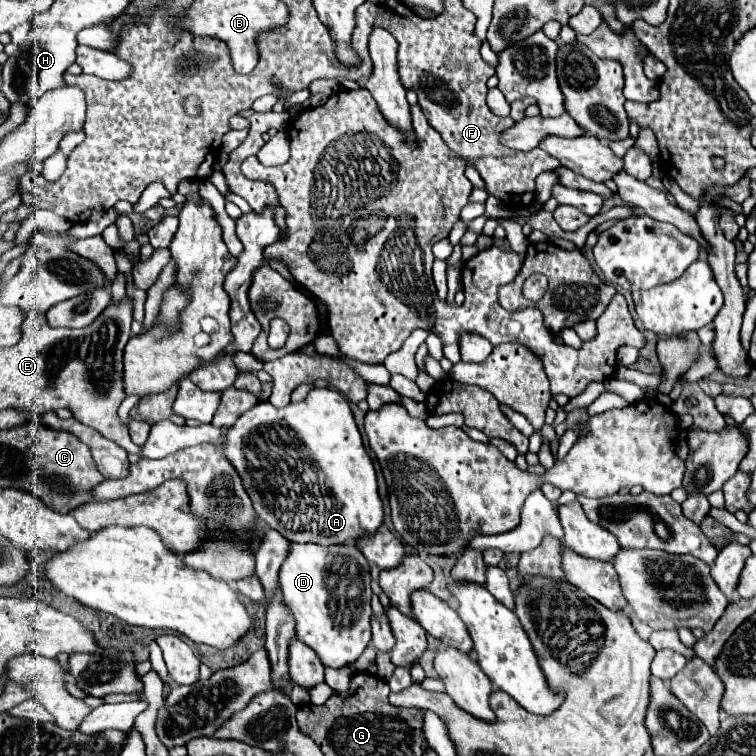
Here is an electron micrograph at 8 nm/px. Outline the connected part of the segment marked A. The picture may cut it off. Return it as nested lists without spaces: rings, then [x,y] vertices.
[[[312,389],[304,401],[289,403],[283,408],[276,408],[268,401],[256,403],[252,409],[242,413],[224,435],[214,425],[176,427],[172,421],[160,421],[152,427],[140,457],[162,459],[200,443],[212,443],[224,451],[226,459],[242,477],[258,519],[268,527],[276,527],[276,531],[292,543],[316,543],[324,547],[356,543],[360,537],[376,533],[376,529],[384,523],[384,503],[378,495],[372,459],[362,445],[348,401],[334,389]]]

